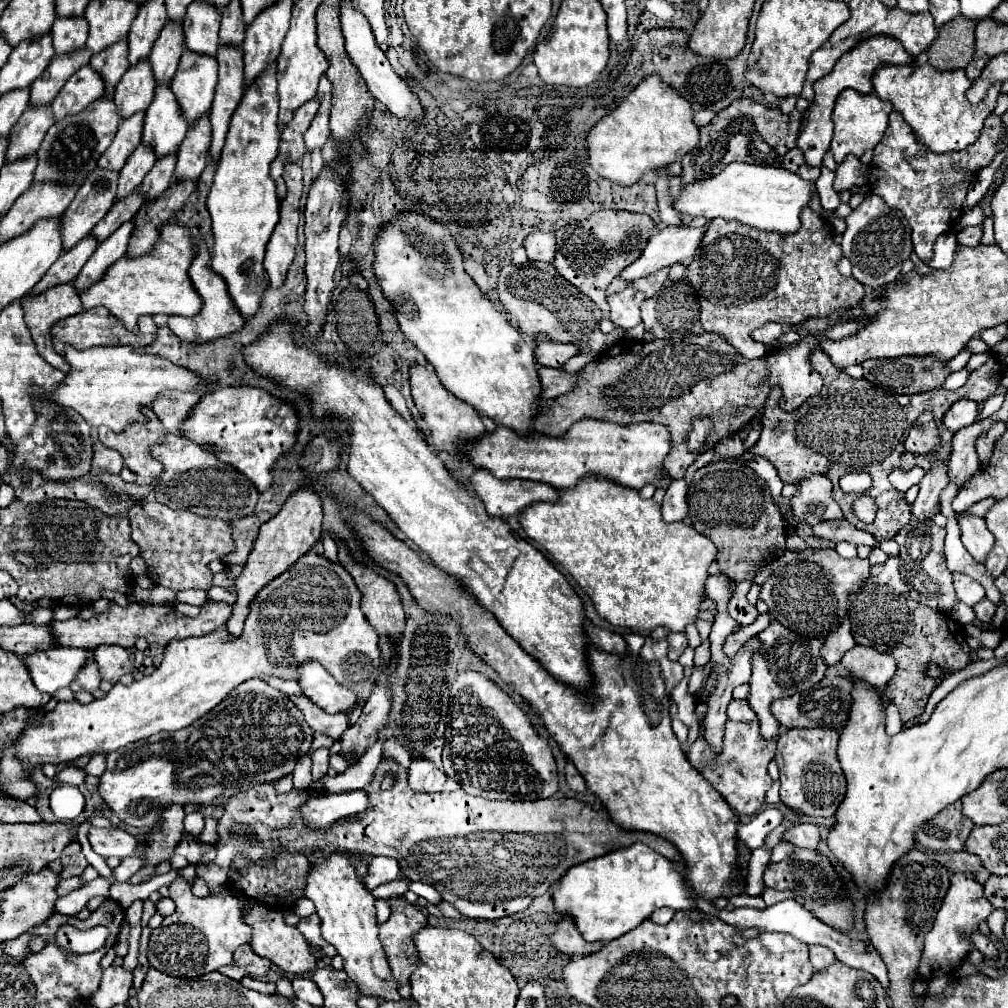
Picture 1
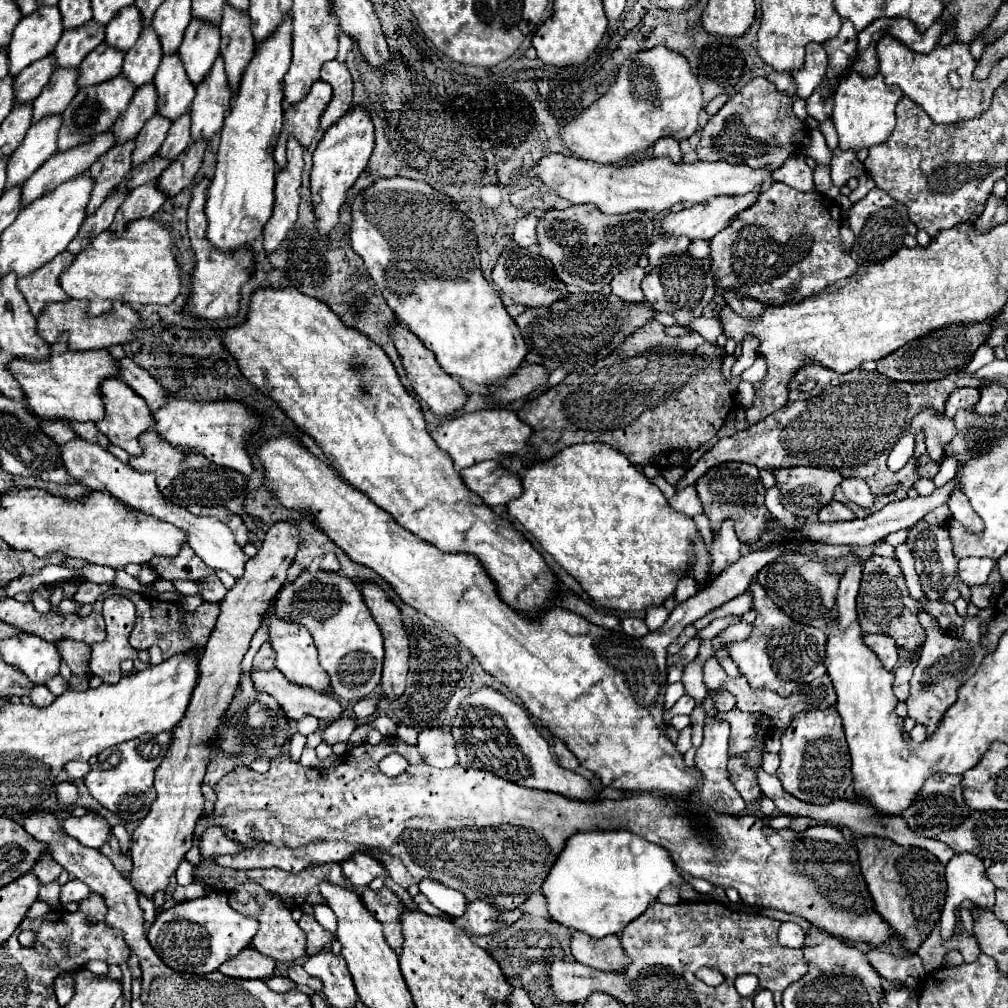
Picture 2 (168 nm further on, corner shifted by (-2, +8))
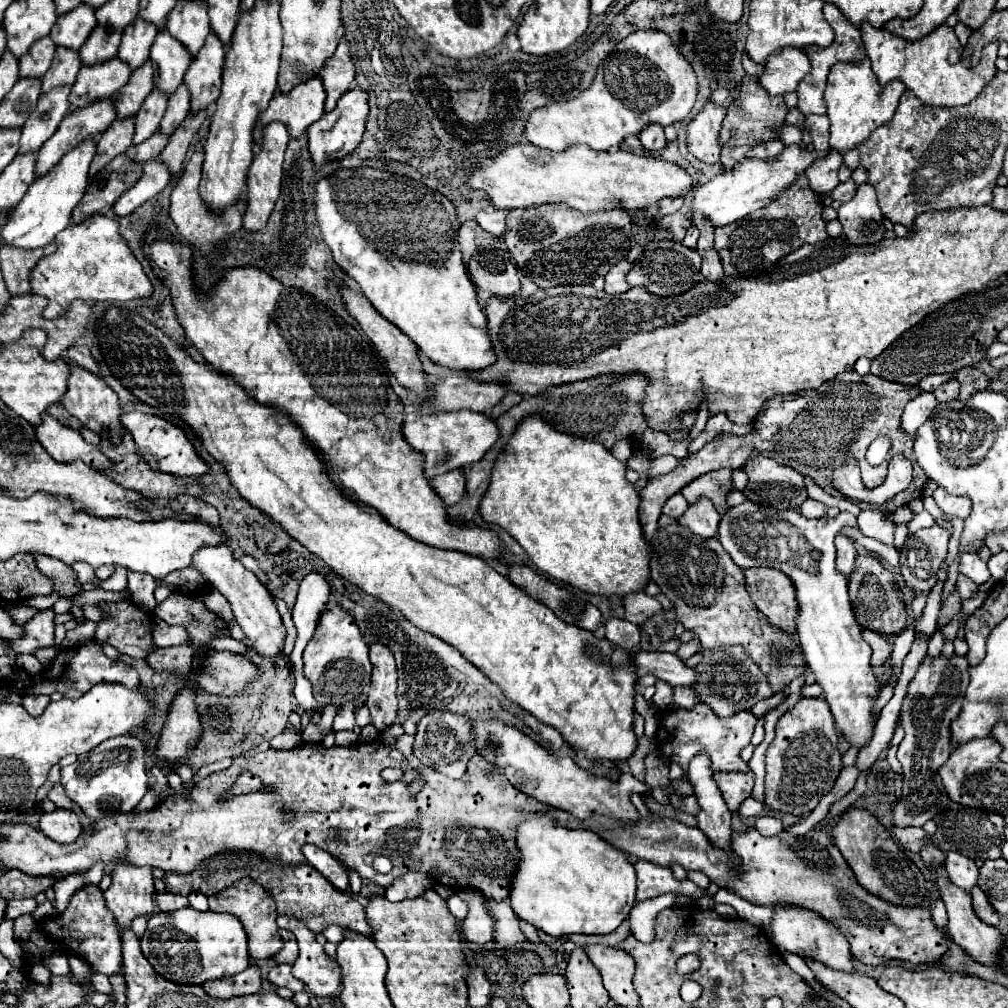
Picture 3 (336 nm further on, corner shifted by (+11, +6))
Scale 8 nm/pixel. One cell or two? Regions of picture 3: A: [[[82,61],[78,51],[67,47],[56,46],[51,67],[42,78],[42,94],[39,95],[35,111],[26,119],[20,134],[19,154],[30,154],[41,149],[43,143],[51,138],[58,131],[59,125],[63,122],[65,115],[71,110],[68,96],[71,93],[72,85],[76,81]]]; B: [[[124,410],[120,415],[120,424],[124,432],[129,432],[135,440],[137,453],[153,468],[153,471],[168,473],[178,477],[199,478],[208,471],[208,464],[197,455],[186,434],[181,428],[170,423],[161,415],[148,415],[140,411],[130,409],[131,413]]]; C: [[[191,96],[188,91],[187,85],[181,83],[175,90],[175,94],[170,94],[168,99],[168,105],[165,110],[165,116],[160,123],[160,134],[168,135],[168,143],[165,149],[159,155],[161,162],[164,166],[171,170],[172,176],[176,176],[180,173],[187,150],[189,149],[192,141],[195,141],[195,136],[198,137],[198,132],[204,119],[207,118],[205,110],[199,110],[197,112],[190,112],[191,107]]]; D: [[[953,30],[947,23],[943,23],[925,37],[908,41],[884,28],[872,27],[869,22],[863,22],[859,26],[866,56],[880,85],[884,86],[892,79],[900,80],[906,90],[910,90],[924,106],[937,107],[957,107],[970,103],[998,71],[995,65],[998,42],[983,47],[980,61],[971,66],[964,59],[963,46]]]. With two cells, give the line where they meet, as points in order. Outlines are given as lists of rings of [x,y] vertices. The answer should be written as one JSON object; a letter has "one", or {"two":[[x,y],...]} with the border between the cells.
{"A":{"two":[[71,86],[59,85],[43,93]]},"B":"one","C":{"two":[[190,112],[179,124],[169,136]]},"D":"one"}

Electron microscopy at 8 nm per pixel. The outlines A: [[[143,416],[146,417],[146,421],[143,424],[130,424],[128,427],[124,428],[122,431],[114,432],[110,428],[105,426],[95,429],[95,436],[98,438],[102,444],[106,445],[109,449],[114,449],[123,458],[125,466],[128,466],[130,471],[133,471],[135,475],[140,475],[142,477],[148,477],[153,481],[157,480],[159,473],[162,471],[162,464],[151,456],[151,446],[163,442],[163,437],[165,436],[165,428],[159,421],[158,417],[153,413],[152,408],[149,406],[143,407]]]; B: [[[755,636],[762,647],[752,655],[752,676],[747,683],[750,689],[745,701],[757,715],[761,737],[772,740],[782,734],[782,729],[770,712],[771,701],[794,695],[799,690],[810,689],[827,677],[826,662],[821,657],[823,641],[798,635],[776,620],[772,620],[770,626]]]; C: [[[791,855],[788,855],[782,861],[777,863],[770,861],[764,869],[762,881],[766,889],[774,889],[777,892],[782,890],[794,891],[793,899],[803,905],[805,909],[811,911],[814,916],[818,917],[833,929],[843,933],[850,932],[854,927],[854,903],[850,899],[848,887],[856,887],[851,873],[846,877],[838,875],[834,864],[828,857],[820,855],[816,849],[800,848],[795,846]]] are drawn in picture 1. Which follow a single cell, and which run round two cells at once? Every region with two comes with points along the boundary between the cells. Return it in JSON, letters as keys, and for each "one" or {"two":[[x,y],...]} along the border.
{"A":"one","B":"one","C":"one"}

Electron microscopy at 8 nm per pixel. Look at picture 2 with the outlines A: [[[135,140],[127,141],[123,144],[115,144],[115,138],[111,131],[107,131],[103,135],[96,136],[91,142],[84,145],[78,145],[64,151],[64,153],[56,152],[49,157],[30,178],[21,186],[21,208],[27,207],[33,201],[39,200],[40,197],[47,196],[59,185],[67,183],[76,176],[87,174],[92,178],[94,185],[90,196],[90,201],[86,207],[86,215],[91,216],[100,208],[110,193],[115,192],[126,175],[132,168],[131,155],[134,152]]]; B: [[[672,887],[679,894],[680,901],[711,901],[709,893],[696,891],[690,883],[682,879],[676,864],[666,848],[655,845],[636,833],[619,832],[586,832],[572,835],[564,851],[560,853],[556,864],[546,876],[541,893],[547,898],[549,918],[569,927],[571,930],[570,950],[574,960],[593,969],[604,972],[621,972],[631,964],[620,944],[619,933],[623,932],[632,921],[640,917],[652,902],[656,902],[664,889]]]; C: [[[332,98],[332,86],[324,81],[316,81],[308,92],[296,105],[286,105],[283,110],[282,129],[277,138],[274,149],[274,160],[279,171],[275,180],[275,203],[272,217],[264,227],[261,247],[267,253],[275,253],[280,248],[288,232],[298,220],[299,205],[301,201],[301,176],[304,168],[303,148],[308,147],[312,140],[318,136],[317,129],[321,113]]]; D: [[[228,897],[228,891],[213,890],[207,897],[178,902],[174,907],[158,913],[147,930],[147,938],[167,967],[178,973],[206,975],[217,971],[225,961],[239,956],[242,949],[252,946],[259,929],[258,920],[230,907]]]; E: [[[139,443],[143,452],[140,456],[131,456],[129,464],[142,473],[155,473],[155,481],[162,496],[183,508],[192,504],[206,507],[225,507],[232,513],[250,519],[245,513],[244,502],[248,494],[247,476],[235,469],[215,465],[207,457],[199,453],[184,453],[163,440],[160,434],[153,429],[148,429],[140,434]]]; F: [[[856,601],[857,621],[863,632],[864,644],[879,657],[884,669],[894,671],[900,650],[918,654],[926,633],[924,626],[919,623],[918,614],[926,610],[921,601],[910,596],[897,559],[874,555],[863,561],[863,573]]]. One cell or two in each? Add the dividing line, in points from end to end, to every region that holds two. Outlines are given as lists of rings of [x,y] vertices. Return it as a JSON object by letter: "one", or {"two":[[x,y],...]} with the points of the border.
{"A":{"two":[[114,143],[88,169],[87,173]]},"B":{"two":[[572,931],[574,929],[580,930],[589,936],[595,937],[618,934]]},"C":{"two":[[303,147],[294,137],[291,138],[286,143],[286,164],[279,170]]},"D":"one","E":"one","F":{"two":[[863,634],[887,634],[895,642],[895,646],[899,650]]}}

